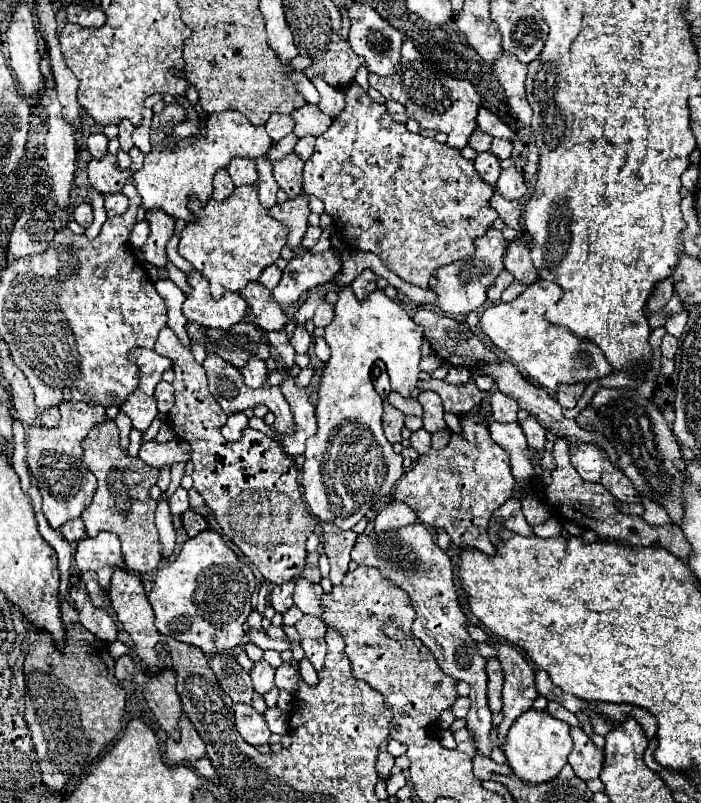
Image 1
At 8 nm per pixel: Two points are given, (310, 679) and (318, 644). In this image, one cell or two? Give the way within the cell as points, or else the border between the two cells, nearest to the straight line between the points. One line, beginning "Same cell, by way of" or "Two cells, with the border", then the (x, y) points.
Two cells, with the border (305, 656), (308, 657), (312, 665), (314, 666), (314, 669), (316, 669), (316, 671), (318, 672)

